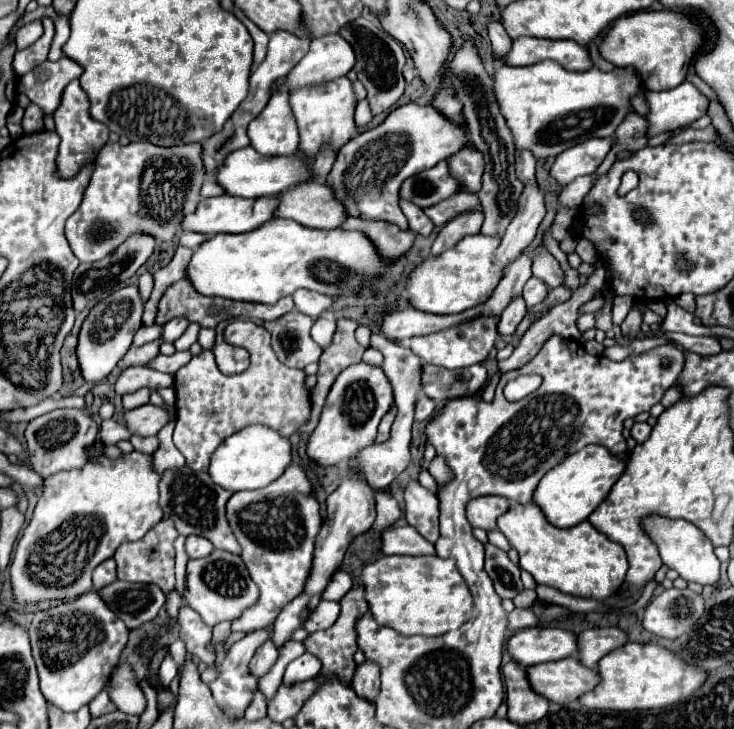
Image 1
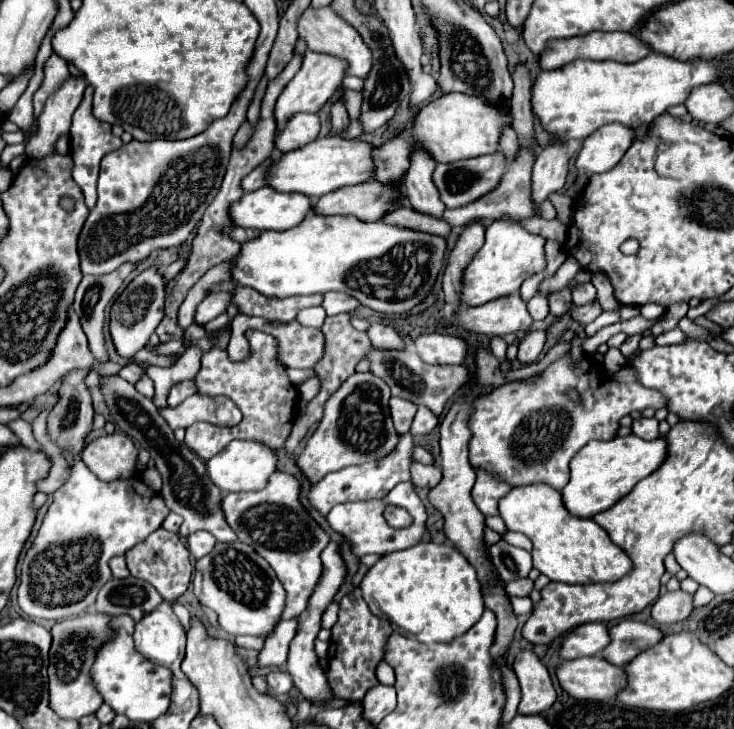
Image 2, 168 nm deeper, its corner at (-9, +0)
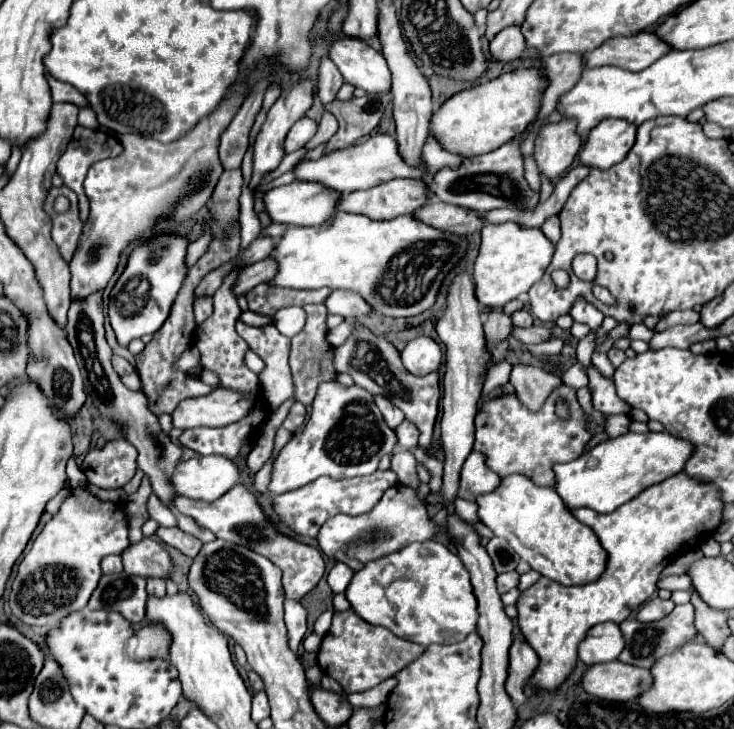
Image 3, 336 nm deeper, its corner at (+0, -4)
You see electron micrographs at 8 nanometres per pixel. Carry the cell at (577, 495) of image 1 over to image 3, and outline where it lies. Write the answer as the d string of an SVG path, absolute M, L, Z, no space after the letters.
M648 431L642 435L626 433L616 439L598 443L592 451L580 455L570 463L556 463L552 467L556 475L556 491L570 509L590 507L598 513L612 513L650 485L656 485L684 471L684 465L692 453L694 447L690 441L674 437L668 431Z

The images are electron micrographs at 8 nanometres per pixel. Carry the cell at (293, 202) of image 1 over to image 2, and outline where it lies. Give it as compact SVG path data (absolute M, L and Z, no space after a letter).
M367 181L353 187L341 187L319 197L313 203L313 213L317 215L353 215L361 221L379 221L381 215L389 211L393 199L399 193L393 193L389 187Z

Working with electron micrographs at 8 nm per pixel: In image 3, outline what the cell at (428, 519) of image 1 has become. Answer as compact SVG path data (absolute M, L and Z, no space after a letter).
M398 451L392 455L392 465L390 469L398 475L398 481L408 485L408 487L418 487L416 479L416 459L410 451Z

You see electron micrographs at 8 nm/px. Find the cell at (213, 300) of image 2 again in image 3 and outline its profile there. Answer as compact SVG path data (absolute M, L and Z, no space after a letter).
M266 257L266 259L262 259L262 261L258 261L258 263L248 265L248 267L240 273L240 281L236 283L234 291L236 291L236 295L248 293L252 287L256 287L256 283L264 283L264 281L274 279L276 273L278 273L278 263L276 263L276 259Z

